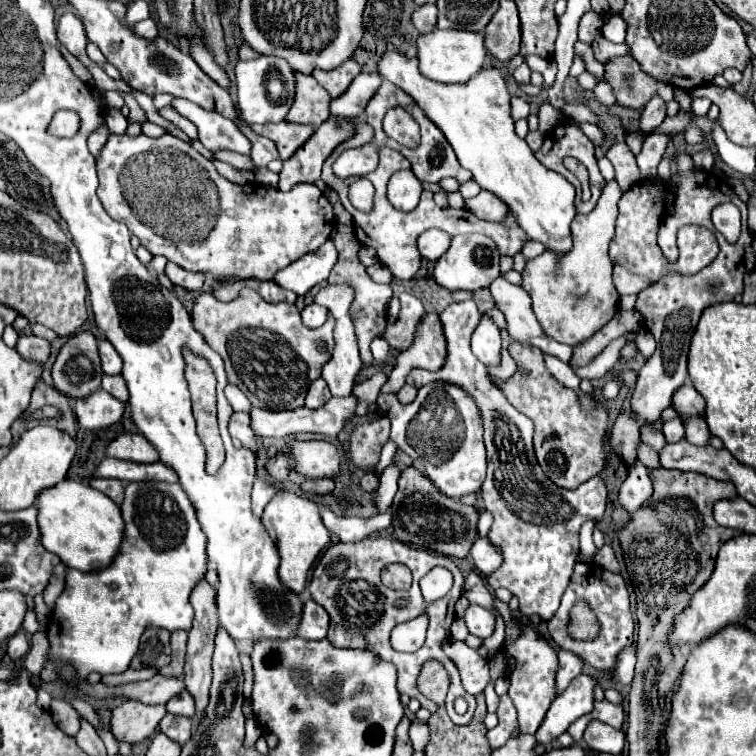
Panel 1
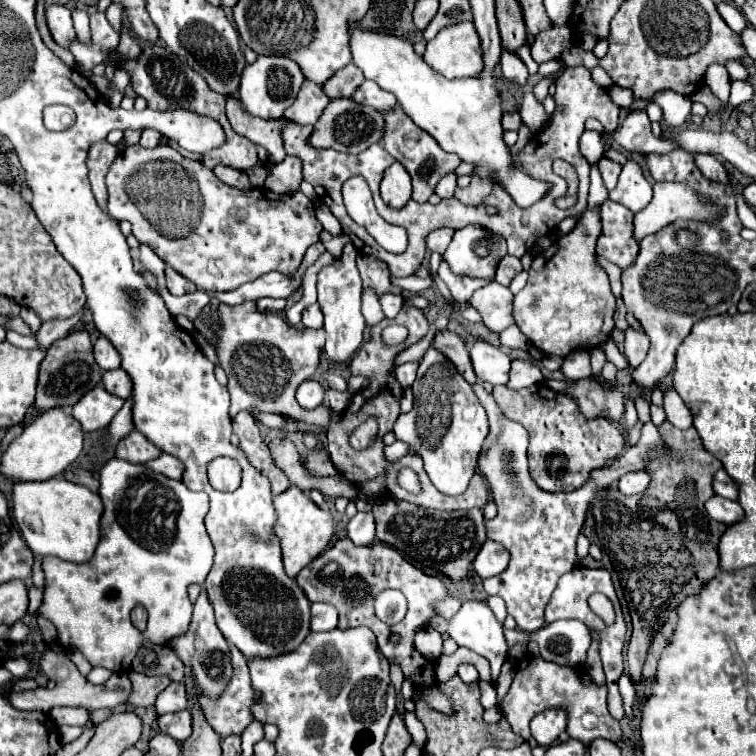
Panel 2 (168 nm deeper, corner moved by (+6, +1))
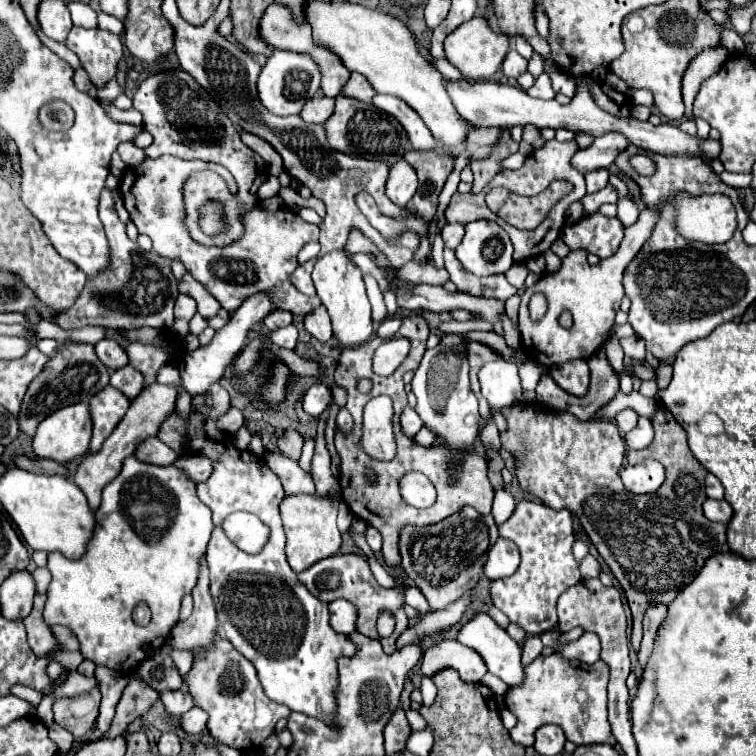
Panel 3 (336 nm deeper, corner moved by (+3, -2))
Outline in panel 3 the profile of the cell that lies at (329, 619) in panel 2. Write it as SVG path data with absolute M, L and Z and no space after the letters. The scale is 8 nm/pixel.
M336 599L330 603L330 625L334 631L350 635L356 631L358 611L348 599Z

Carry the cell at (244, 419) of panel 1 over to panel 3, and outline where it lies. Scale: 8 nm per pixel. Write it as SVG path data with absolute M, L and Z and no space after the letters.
M268 455L266 465L280 477L284 491L288 495L296 495L296 493L314 493L314 481L310 477L310 473L306 473L298 461L286 459L282 455Z

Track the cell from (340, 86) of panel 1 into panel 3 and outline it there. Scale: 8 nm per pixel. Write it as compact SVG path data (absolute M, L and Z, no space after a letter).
M352 73L348 83L344 85L344 95L354 97L354 99L364 101L364 103L372 103L372 97L376 95L376 91L372 89L372 85L368 83L368 79L364 75Z

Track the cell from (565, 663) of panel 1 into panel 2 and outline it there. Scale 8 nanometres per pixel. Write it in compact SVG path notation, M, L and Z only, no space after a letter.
M557 620L533 632L531 638L539 644L541 658L561 666L583 666L591 644L589 628L579 620Z

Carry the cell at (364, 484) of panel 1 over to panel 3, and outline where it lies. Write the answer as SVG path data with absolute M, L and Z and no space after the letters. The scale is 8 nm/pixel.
M340 503L340 505L338 505L338 529L342 531L342 535L350 529L352 519L354 519L354 515L352 515L352 511L348 509L348 505L346 505L346 503Z

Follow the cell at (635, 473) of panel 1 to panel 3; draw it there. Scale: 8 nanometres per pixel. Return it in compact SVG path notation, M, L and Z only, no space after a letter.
M642 461L638 465L626 465L620 471L622 483L632 493L654 493L664 483L664 467L656 461Z

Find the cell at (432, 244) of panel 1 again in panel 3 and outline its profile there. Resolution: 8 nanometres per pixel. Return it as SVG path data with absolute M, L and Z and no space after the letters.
M454 223L454 225L444 225L442 229L442 239L444 239L444 245L450 247L450 249L456 249L464 237L464 225L462 223Z

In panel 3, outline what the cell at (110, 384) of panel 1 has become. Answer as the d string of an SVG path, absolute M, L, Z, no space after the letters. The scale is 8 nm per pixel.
M126 365L122 369L112 371L110 385L120 389L128 399L134 399L144 389L144 377L132 365Z

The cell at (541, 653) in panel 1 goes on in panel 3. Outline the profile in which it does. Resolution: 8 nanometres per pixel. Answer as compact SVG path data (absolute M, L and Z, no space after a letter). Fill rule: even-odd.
M540 655L526 667L526 681L522 687L508 689L506 707L518 717L514 729L510 729L510 737L514 743L522 747L534 744L534 731L542 725L554 723L560 725L576 747L580 745L616 745L616 739L610 731L610 723L606 719L606 685L608 685L608 665L598 661L594 665L586 663L570 663L562 655ZM578 691L586 691L586 703L576 699Z

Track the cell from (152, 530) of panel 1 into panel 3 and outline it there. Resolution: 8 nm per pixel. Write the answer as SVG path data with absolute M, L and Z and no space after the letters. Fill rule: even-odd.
M128 457L120 475L102 491L102 505L96 511L96 525L86 553L80 559L68 559L56 551L48 553L52 583L44 609L46 623L70 627L86 659L122 673L132 673L134 667L160 649L178 623L182 597L196 585L200 557L206 553L212 527L212 513L198 499L196 483L184 471L174 465L158 467ZM140 601L148 603L152 609L152 623L148 627L138 627L132 621L132 609Z

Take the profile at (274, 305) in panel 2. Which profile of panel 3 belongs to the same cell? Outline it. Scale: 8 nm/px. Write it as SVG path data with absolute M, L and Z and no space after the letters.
M272 311L266 319L264 325L268 331L276 331L280 327L286 327L292 323L292 313L290 311Z

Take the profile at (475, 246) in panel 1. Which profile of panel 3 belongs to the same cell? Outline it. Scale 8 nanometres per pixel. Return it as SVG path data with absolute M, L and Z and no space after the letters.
M472 221L466 225L466 235L456 247L456 257L474 275L506 273L512 267L512 243L508 233L494 221Z

